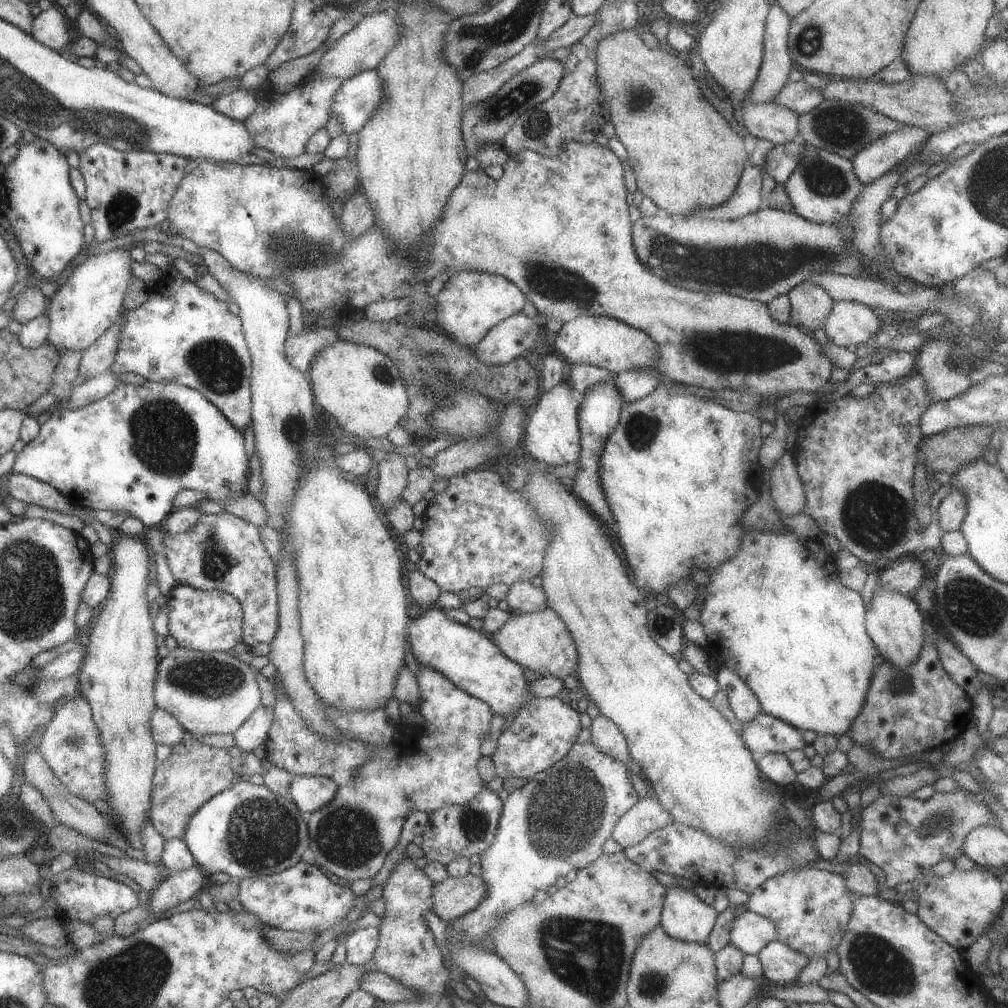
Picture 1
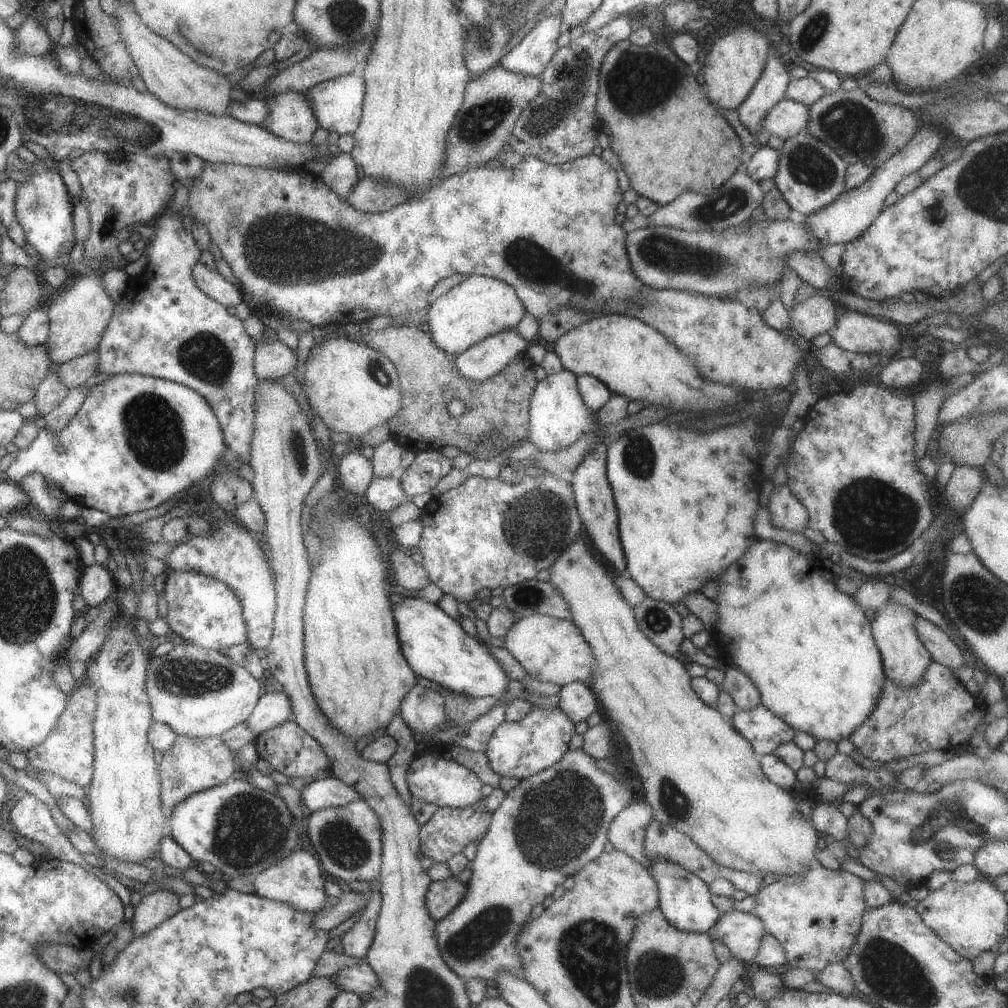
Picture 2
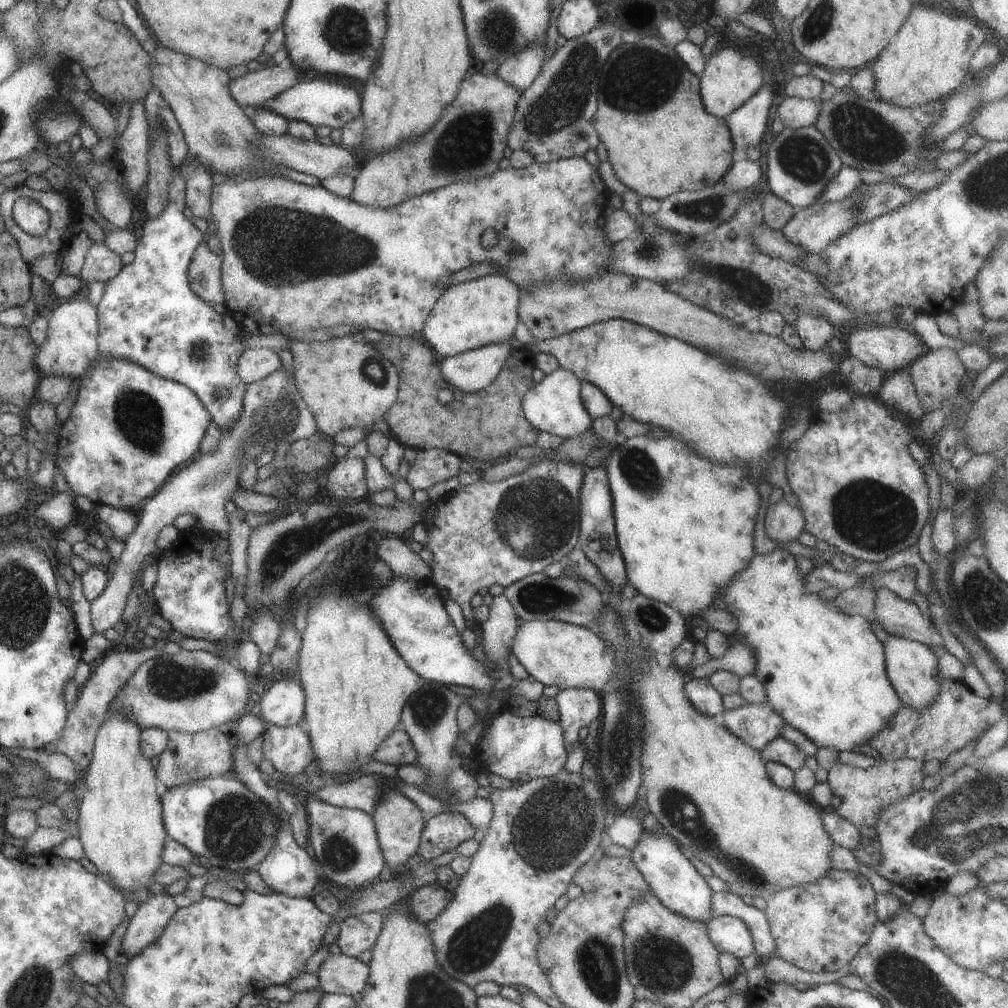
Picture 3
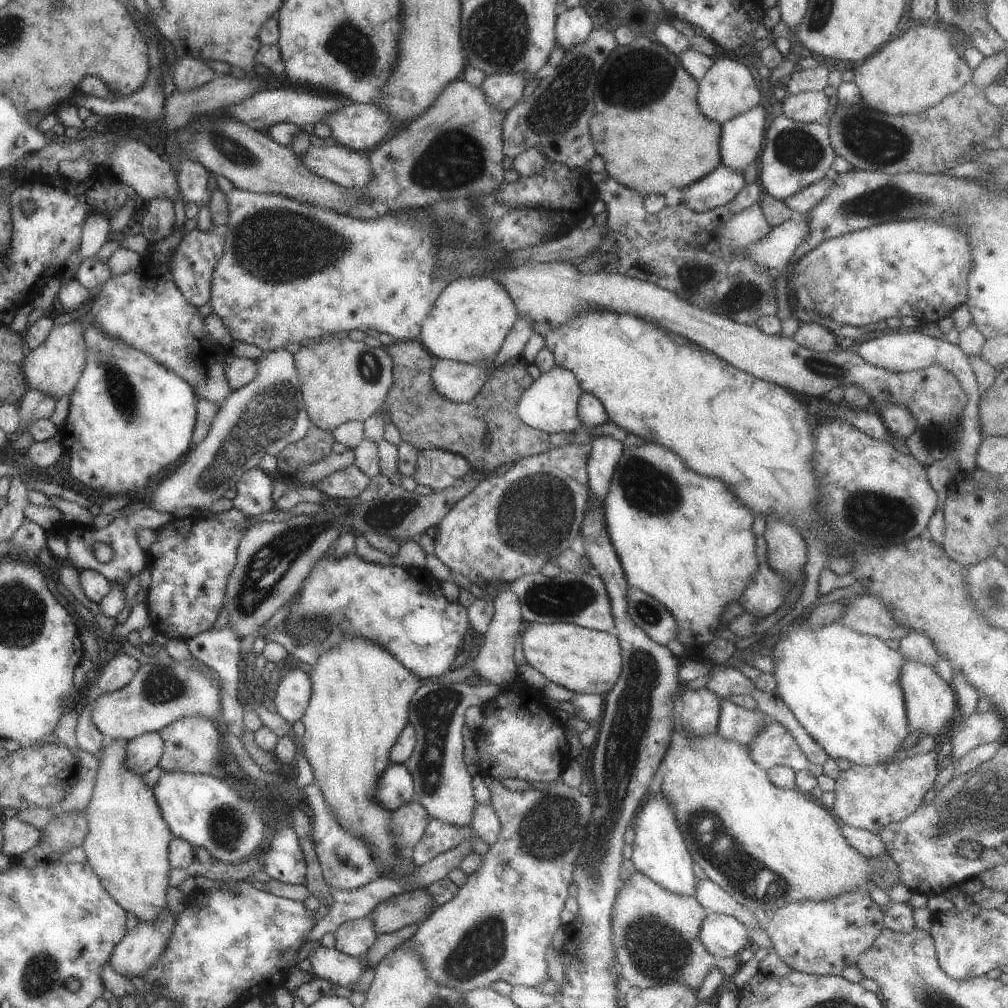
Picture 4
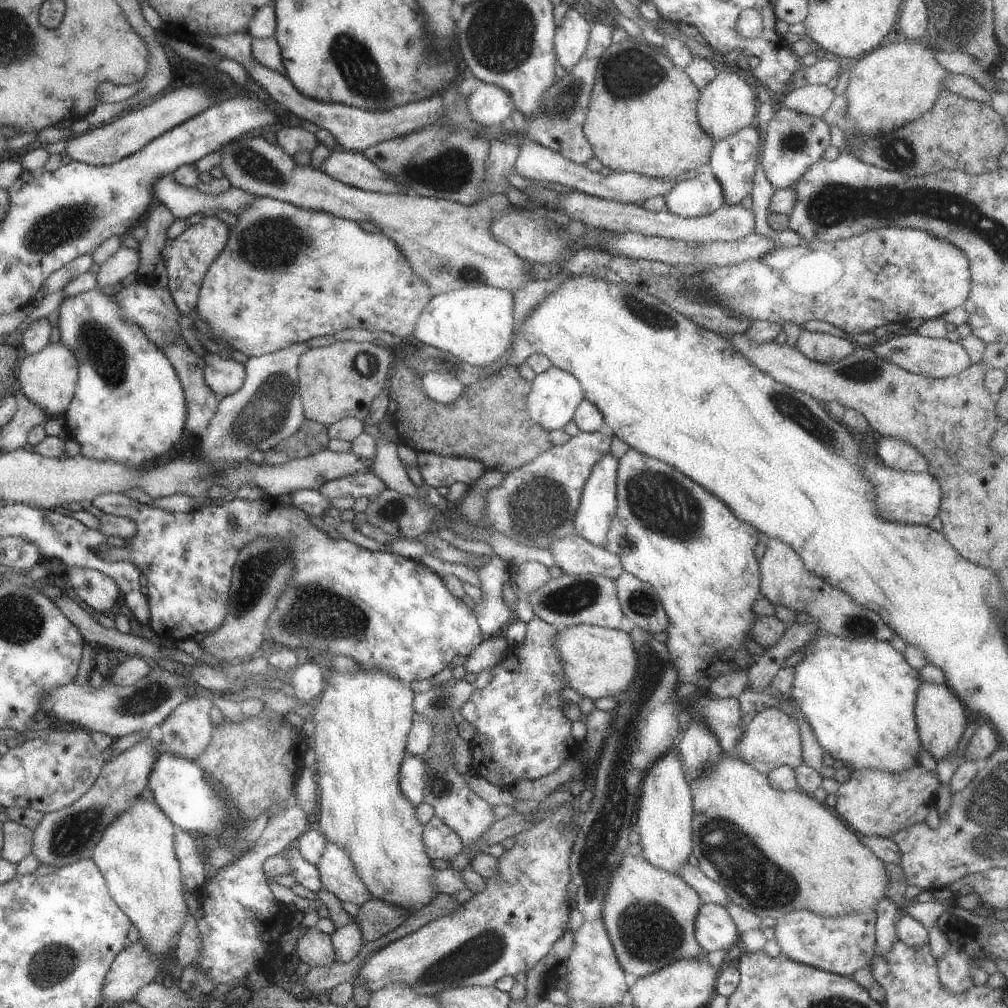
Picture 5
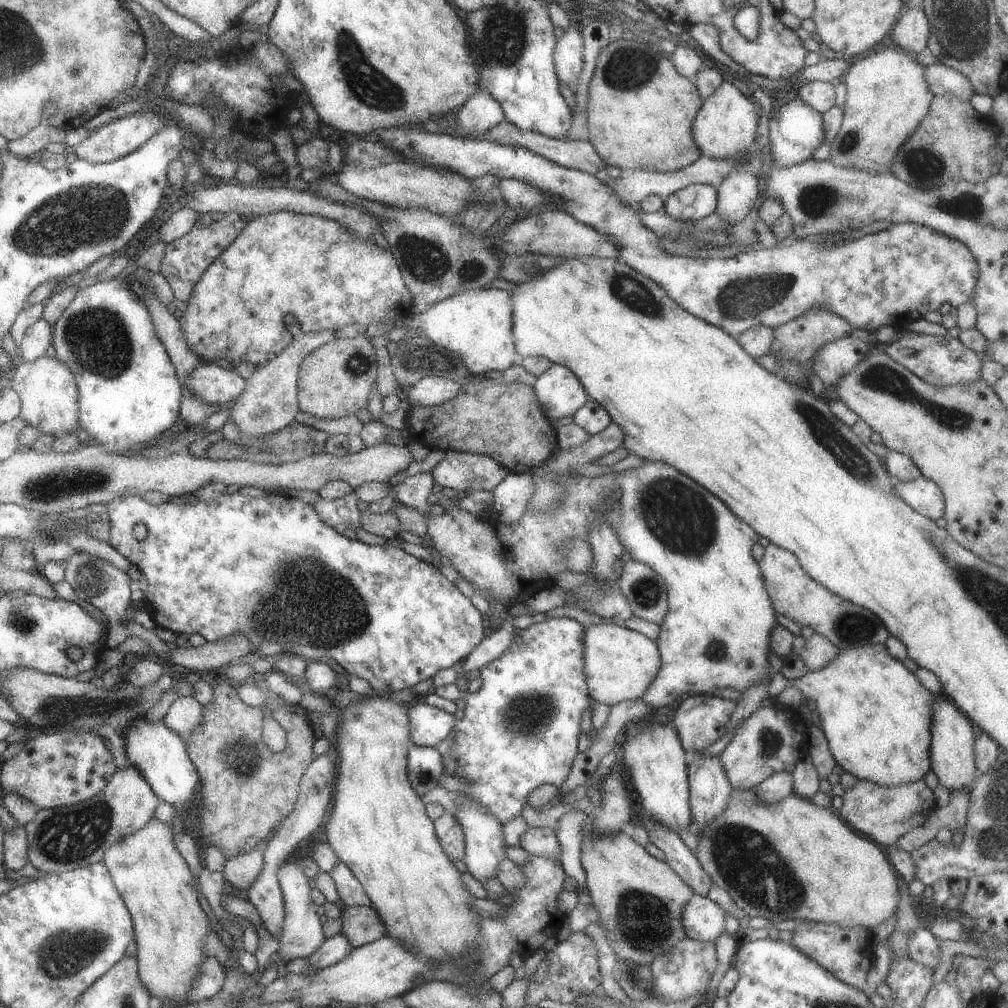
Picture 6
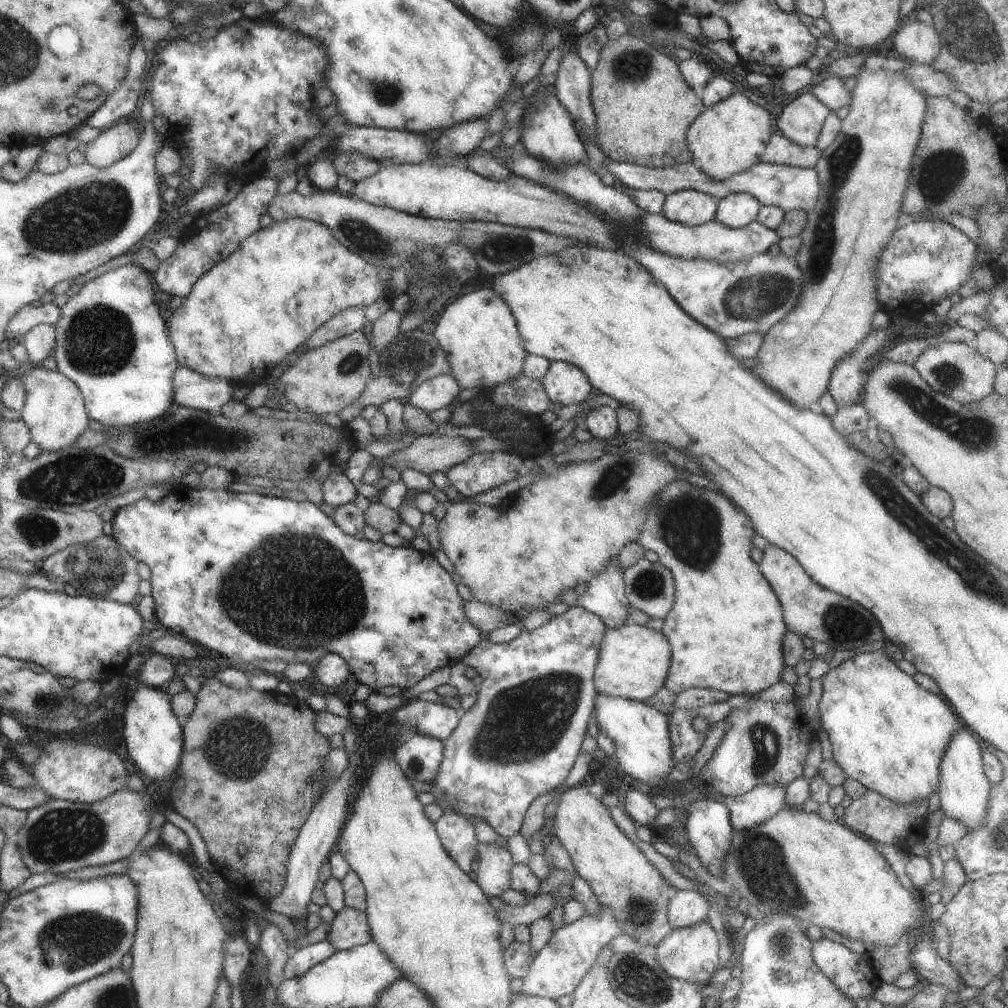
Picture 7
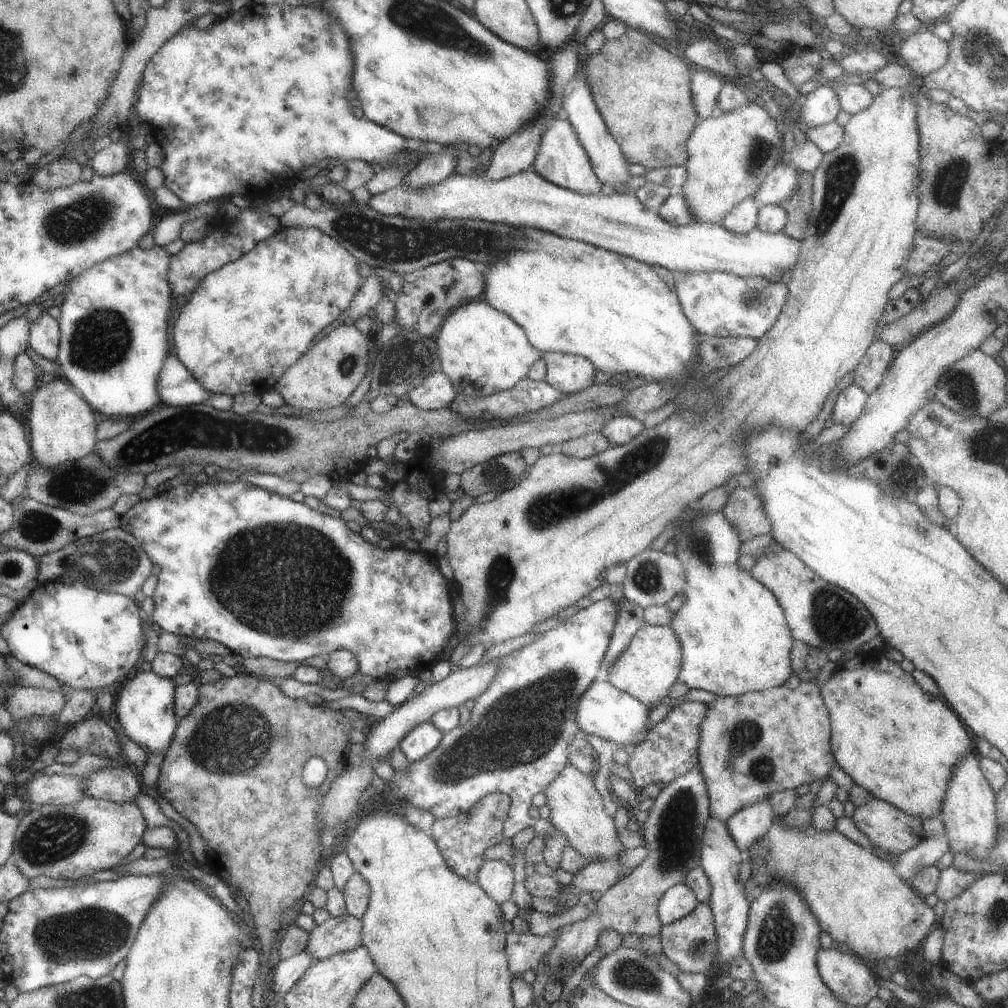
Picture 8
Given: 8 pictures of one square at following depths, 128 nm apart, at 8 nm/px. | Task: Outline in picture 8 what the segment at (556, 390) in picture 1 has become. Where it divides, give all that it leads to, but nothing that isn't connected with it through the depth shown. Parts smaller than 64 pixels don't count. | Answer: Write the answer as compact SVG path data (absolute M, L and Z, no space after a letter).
M549 351L542 354L542 359L546 364L543 381L553 388L573 394L592 384L595 370L586 358Z

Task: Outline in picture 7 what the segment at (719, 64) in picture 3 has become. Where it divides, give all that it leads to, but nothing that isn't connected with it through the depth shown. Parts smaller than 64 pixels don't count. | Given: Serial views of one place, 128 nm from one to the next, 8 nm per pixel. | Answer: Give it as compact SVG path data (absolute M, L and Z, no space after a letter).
M731 93L691 122L686 130L686 143L693 166L709 179L720 181L759 164L758 156L773 132L776 131L771 127L771 116L766 109L739 93Z

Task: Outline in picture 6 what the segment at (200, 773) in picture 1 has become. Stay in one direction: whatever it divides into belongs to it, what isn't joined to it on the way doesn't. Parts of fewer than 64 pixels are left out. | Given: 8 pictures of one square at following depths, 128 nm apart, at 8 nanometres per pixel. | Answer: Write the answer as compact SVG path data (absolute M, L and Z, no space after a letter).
M193 695L179 696L167 708L161 721L186 742L188 734L198 725L201 711L202 706Z

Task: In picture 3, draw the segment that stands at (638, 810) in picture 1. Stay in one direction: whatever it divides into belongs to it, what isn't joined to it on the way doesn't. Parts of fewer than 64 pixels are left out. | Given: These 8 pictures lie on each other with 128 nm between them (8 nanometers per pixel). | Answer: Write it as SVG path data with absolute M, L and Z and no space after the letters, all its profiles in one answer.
M626 812L614 813L614 818L604 829L605 844L615 844L625 849L632 849L644 832L639 820L629 816Z

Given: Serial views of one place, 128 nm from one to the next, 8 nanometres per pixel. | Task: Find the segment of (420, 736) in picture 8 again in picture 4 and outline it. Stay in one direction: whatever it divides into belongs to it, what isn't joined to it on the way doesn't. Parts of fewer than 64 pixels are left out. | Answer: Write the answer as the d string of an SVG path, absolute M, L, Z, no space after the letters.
M404 763L390 764L375 782L377 782L377 790L373 794L373 800L385 810L395 810L401 804L414 799L411 774Z

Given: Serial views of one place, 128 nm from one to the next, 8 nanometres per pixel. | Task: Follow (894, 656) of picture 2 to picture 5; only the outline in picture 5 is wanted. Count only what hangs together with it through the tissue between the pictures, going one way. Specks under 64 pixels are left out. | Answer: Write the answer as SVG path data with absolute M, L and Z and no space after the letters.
M920 678L918 691L915 693L914 721L922 749L927 750L936 761L956 750L968 724L965 710L950 688L946 684L927 682L923 678Z

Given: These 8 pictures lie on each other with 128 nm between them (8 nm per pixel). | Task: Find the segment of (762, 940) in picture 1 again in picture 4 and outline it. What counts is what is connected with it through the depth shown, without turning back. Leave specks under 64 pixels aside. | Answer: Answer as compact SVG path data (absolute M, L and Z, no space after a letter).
M719 913L703 918L699 928L699 941L716 960L734 957L751 943L743 924L731 916Z

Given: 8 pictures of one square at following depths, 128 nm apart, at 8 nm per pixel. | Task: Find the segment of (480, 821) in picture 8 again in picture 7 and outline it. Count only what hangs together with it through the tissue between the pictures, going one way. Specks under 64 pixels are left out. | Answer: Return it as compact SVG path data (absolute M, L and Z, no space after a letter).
M443 810L443 814L433 823L441 846L451 860L464 872L471 874L474 868L476 846L473 823L463 814Z

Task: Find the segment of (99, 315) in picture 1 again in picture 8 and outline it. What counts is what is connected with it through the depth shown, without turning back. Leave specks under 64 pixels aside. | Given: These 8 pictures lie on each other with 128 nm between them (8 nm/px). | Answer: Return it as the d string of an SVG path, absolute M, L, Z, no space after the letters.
M60 376L29 393L25 428L30 454L32 462L44 469L61 467L95 452L96 426L92 408Z

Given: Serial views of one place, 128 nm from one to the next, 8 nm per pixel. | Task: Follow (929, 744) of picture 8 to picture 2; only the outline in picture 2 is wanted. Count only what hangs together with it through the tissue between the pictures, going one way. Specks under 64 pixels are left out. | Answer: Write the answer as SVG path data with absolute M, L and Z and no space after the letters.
M756 538L737 560L734 560L725 570L722 570L717 578L717 594L712 600L717 607L717 620L713 630L710 632L710 638L714 642L717 655L725 666L734 666L747 675L747 678L755 685L759 691L760 703L786 722L793 730L804 732L810 735L816 741L828 740L835 744L848 736L861 724L874 710L878 703L879 695L882 694L884 685L884 672L882 671L882 660L875 646L870 626L852 596L847 596L839 592L830 580L824 580L822 577L823 566L817 562L808 561L800 552L783 543L776 543L769 539Z

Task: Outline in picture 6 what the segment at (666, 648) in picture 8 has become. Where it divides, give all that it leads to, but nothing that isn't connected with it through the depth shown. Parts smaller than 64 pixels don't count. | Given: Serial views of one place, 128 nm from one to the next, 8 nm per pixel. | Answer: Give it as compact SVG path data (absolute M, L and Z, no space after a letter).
M610 624L584 627L583 674L591 701L611 706L638 699L650 686L660 667L660 654L656 641L643 634Z

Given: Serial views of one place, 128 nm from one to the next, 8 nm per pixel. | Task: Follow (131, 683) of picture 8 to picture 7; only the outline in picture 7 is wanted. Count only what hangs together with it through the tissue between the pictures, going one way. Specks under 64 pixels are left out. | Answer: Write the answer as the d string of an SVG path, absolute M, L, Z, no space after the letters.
M137 682L123 712L123 740L136 770L150 781L171 782L176 772L182 747L181 723L173 714L164 687L150 687Z

